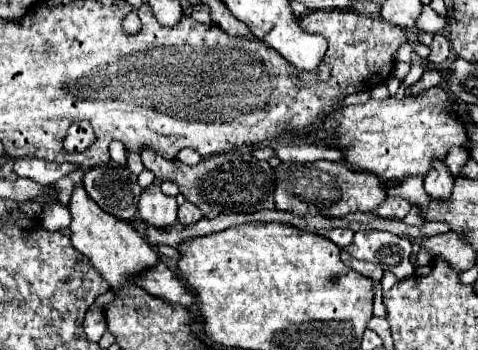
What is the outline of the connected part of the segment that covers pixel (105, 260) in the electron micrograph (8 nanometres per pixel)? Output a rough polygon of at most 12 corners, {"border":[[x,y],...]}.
{"border":[[77,182],[71,244],[111,286],[159,262],[131,224],[103,212]]}

